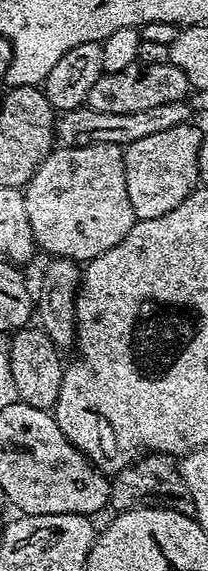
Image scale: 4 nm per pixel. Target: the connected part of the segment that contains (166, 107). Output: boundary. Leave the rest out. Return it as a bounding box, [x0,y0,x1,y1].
[55,99,192,148]

